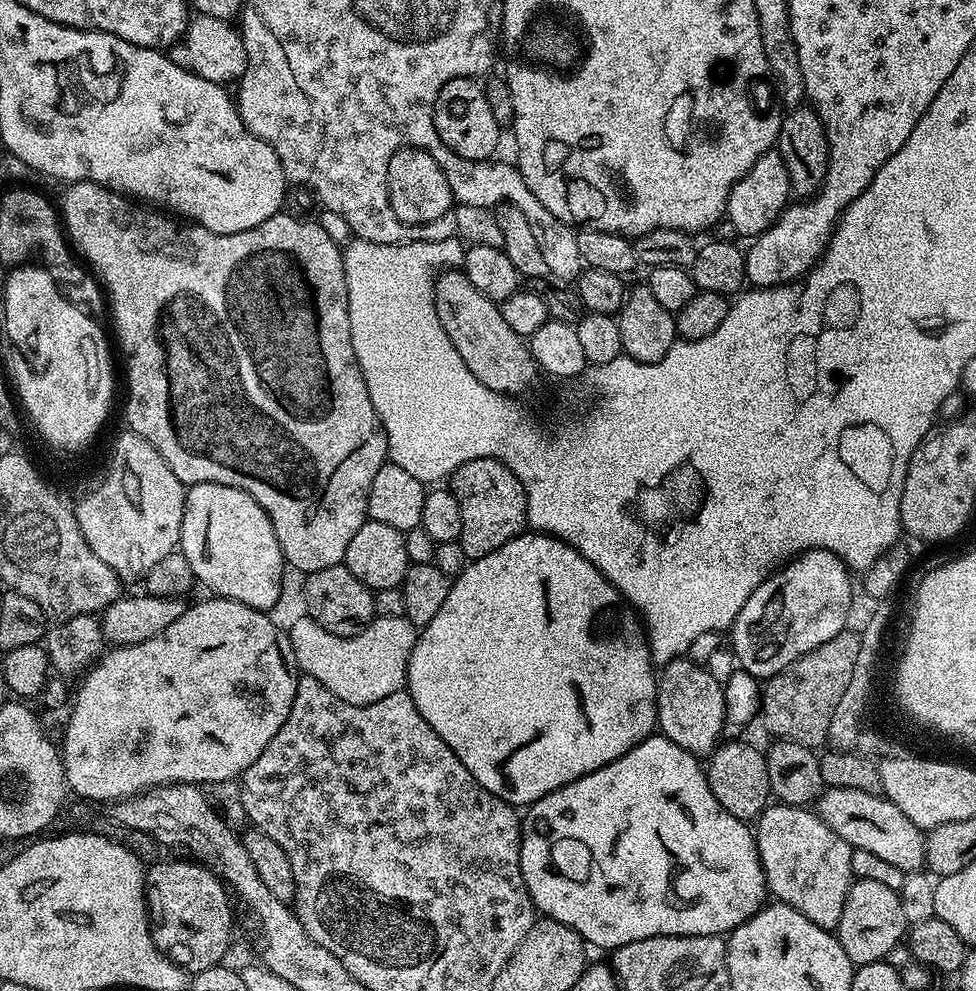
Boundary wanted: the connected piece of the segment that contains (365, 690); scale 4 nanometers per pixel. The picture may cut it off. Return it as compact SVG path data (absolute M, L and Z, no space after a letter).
M301 614L292 625L286 628L290 638L290 646L294 650L297 669L310 678L318 678L330 694L338 694L342 702L350 702L354 706L366 706L370 702L382 702L382 698L390 698L390 694L401 691L408 678L410 654L416 645L418 629L410 623L407 616L376 616L371 624L365 624L351 634L337 634L326 630L307 614Z

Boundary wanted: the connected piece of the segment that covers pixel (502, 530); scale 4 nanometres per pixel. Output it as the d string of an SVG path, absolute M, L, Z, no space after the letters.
M476 458L456 467L450 477L450 487L458 506L462 506L460 545L469 561L482 558L498 546L510 542L525 531L528 523L528 503L522 482L502 462Z

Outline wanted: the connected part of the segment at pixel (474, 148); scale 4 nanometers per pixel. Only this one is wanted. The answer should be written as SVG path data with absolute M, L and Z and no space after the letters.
M463 76L454 78L442 86L434 106L434 126L438 130L438 138L454 154L467 160L491 160L497 154L502 129L494 122L494 113L490 110L490 102L486 102L484 85L479 79Z

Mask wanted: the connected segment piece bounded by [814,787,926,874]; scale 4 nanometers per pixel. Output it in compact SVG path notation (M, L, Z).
M825 787L824 793L814 805L814 811L852 849L870 850L906 874L919 872L925 867L925 833L917 824L910 822L910 818L906 818L906 814L902 814L902 810L898 810L898 806L894 806L894 802L890 802L887 796L866 794L866 790L853 788Z

